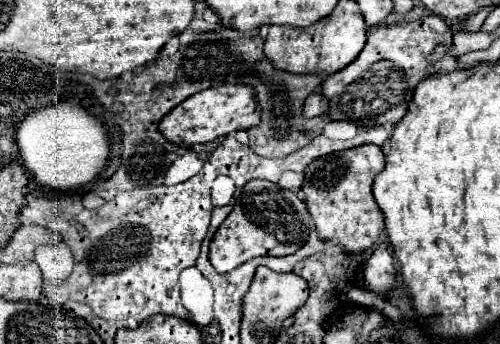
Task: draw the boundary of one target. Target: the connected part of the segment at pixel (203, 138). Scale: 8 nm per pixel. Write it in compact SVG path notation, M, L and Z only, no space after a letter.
M220 85L204 89L182 101L178 107L174 107L160 121L160 133L176 145L192 147L196 143L214 141L238 129L250 129L258 123L260 123L260 105L256 99L256 91L252 91L252 87L248 85Z

